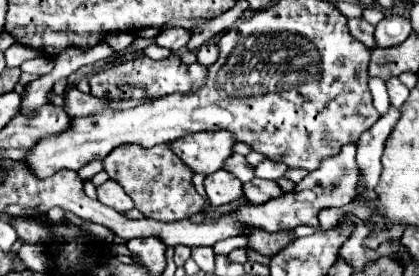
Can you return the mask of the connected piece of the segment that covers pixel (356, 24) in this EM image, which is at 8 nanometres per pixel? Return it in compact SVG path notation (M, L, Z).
M348 19L348 27L350 33L362 41L368 49L376 49L376 41L374 41L374 25L370 25L366 19Z

